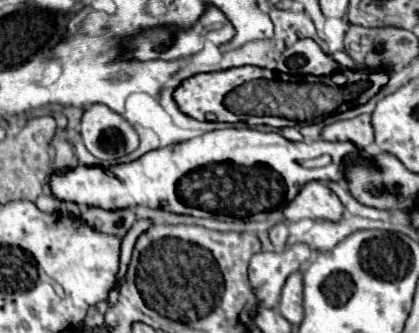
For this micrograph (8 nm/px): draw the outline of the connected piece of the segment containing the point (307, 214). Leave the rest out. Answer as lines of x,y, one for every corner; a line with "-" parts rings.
311,181
303,185
299,195
283,209
283,217
287,221
301,221
301,219
325,219
325,221
341,221
343,217
343,203
339,197
321,181

